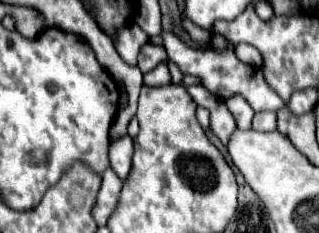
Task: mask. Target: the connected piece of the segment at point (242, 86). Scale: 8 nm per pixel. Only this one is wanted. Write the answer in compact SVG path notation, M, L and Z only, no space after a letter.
M162 30L162 40L164 40L164 48L166 48L166 54L170 60L174 60L178 64L178 68L182 70L182 74L190 74L190 76L198 76L198 80L202 82L202 86L206 90L210 90L212 94L228 100L232 96L242 96L254 112L266 112L266 110L272 110L276 112L284 105L282 99L272 92L272 88L268 86L268 82L264 80L264 74L262 74L262 68L254 68L254 66L248 66L244 62L240 62L234 54L234 44L230 42L224 52L216 50L216 48L210 48L210 50L192 50L188 48L186 44L182 44L172 32L168 30Z

